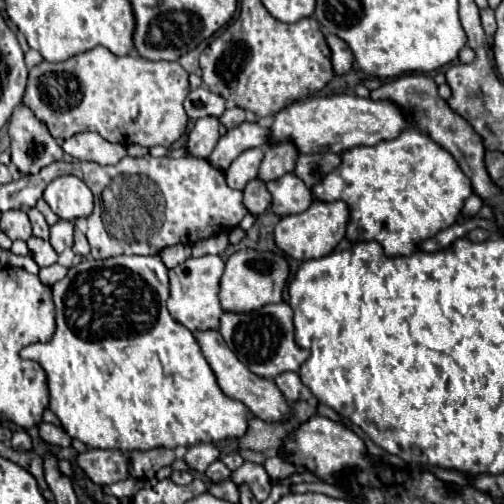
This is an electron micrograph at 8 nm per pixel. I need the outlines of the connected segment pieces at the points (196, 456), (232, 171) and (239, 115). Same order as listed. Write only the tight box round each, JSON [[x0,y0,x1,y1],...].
[[184,443,220,473],[226,147,264,189],[220,107,246,129]]

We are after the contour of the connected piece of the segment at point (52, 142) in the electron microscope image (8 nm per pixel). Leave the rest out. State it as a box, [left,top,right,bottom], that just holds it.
[8,103,64,175]

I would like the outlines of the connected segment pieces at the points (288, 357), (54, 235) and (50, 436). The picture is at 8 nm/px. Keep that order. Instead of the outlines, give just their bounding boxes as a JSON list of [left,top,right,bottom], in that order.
[[220,303,308,379],[50,219,74,253],[40,423,72,447]]

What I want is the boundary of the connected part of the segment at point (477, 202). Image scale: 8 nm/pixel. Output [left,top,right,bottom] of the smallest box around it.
[462,194,483,217]

